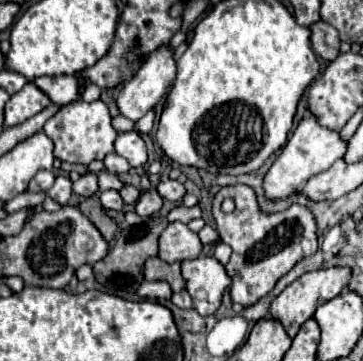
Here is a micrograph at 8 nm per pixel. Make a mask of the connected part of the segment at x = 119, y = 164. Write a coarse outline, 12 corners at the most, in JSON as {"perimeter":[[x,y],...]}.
{"perimeter":[[106,155],[104,167],[108,173],[126,173],[130,163],[116,155]]}

